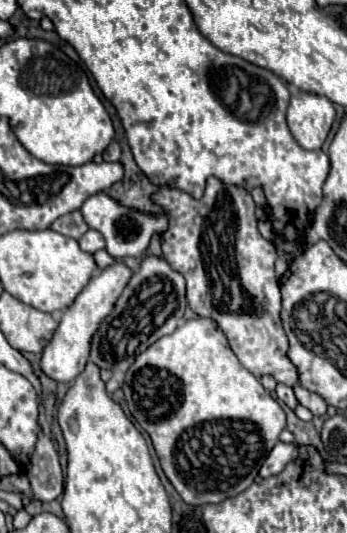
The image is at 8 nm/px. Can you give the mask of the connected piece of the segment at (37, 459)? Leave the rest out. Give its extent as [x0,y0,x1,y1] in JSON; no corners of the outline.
[26,431,64,501]

